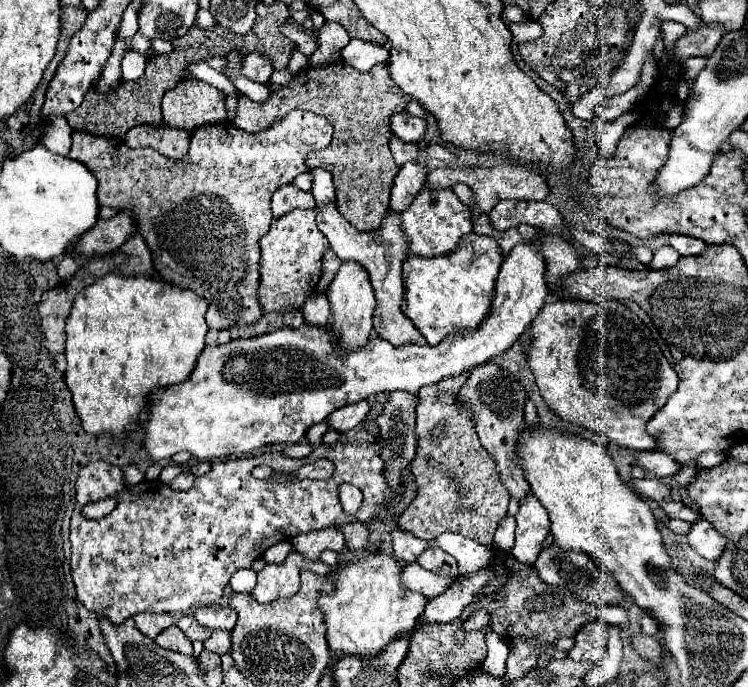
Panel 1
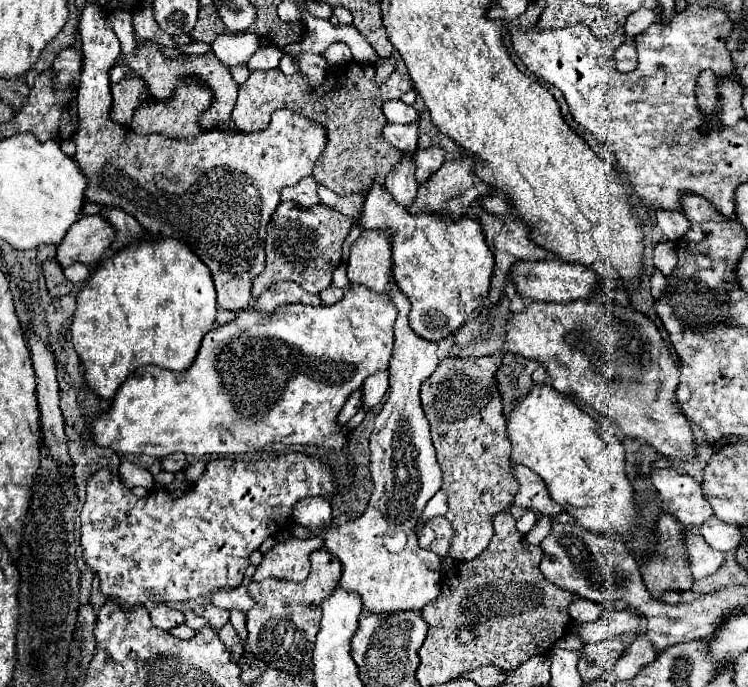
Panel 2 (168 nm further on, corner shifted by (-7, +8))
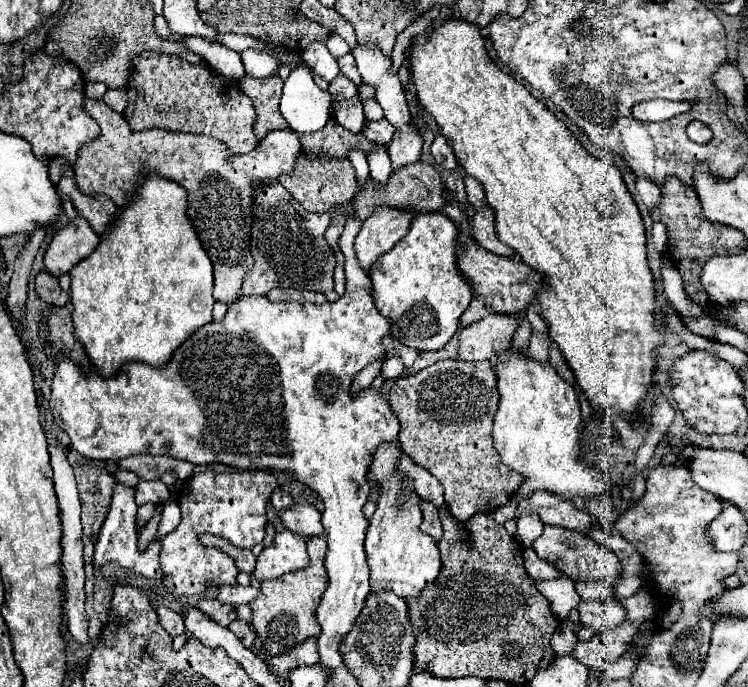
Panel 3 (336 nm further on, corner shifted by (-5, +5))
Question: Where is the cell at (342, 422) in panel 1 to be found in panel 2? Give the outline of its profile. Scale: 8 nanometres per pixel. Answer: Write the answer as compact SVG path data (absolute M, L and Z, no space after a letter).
M388 369L386 371L378 371L374 375L370 375L366 381L364 381L364 401L362 405L366 409L372 409L380 403L380 399L384 397L384 393L388 391Z

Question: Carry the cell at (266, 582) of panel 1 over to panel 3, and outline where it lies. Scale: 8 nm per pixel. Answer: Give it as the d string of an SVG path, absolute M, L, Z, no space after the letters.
M282 530L276 534L272 546L264 548L256 560L254 578L258 582L278 578L292 570L302 570L308 564L306 540L292 534L290 530Z

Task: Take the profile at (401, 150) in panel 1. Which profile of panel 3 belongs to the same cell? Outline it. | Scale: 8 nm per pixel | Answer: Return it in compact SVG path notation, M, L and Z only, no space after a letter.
M378 120L378 122L364 122L364 128L362 128L362 134L376 142L376 144L384 144L388 146L392 136L394 136L394 126L388 122L388 120Z

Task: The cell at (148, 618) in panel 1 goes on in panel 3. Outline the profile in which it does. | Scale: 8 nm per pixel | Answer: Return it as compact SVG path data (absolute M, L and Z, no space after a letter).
M156 606L156 614L158 614L158 622L160 626L174 638L178 634L184 634L186 632L186 626L184 626L184 616L166 608L166 606Z

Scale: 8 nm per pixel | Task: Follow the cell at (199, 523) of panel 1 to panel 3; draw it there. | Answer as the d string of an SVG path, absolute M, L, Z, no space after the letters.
M206 470L190 476L180 490L182 520L164 538L160 538L160 568L162 586L174 598L192 598L204 594L212 586L234 586L238 568L234 560L220 548L202 546L198 536L208 532L228 540L238 548L252 548L262 544L266 530L266 506L270 496L280 488L274 472L268 470L242 470L242 472L214 472Z

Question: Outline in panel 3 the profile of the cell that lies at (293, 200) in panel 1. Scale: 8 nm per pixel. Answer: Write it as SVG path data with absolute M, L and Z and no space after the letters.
M302 152L302 156L296 160L296 168L294 174L290 176L280 176L278 182L290 190L290 196L300 202L306 210L310 212L328 212L330 206L352 200L354 192L358 190L356 184L356 176L354 176L354 168L350 164L350 160L320 160L320 158L312 158L306 152Z

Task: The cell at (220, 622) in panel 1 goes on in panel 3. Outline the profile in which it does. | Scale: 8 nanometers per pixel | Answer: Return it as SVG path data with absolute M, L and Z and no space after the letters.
M220 586L218 602L220 604L250 604L260 594L254 586Z

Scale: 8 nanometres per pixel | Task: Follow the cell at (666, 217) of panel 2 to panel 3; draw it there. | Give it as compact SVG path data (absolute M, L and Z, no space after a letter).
M636 180L636 190L638 190L638 194L642 196L642 200L644 200L644 204L652 210L652 208L656 208L658 204L660 204L660 200L662 200L662 192L660 192L660 186L656 186L654 182L650 182L650 180Z

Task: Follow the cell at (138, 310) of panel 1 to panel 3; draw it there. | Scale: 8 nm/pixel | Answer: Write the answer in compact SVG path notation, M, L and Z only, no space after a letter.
M150 170L150 176L144 178L142 188L138 188L138 196L134 198L134 204L130 204L130 206L126 206L126 210L118 212L118 220L114 220L112 230L102 236L100 246L88 258L78 262L74 266L74 270L70 270L70 278L72 278L70 304L74 306L74 310L72 310L74 336L82 342L90 362L94 364L96 372L102 378L116 376L116 372L120 372L122 364L128 364L128 362L144 362L144 364L162 368L166 362L170 362L170 356L174 356L176 348L182 346L194 334L194 330L198 330L200 326L204 326L212 320L212 304L214 304L214 298L212 298L212 286L214 286L214 282L212 282L212 262L206 256L206 252L202 250L202 244L198 242L198 236L196 236L188 216L186 216L186 190L172 180L164 180L162 176L158 176L152 170Z

